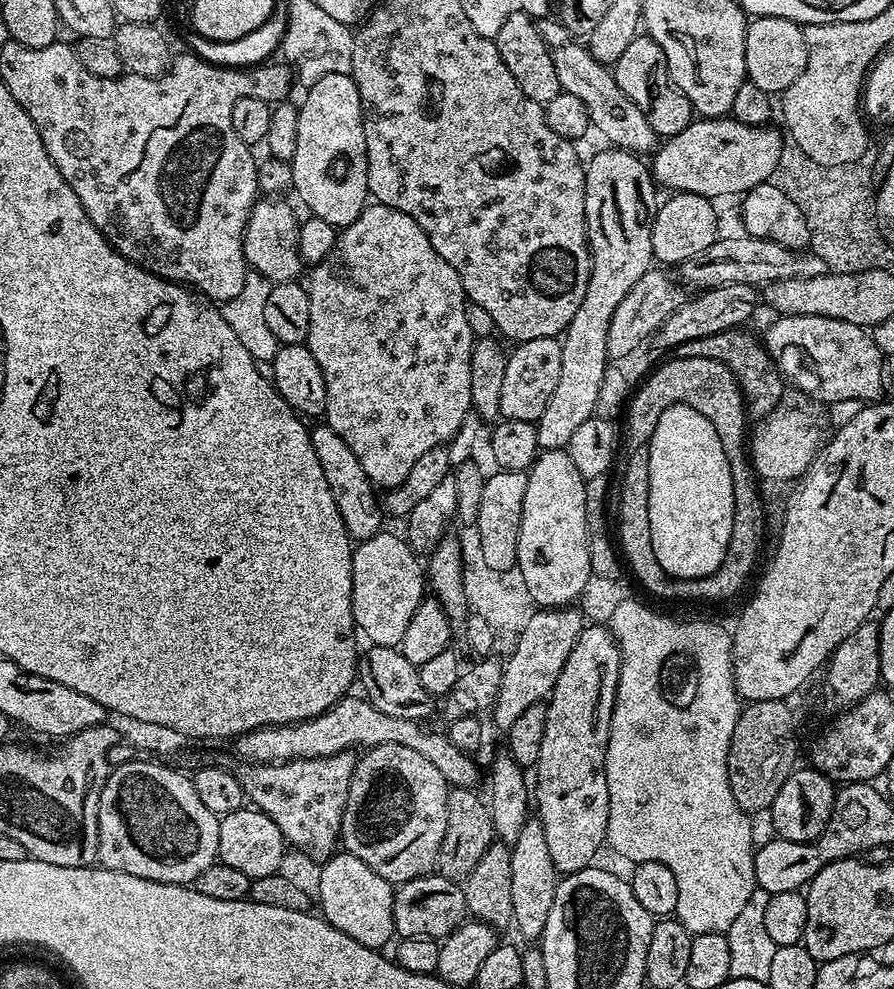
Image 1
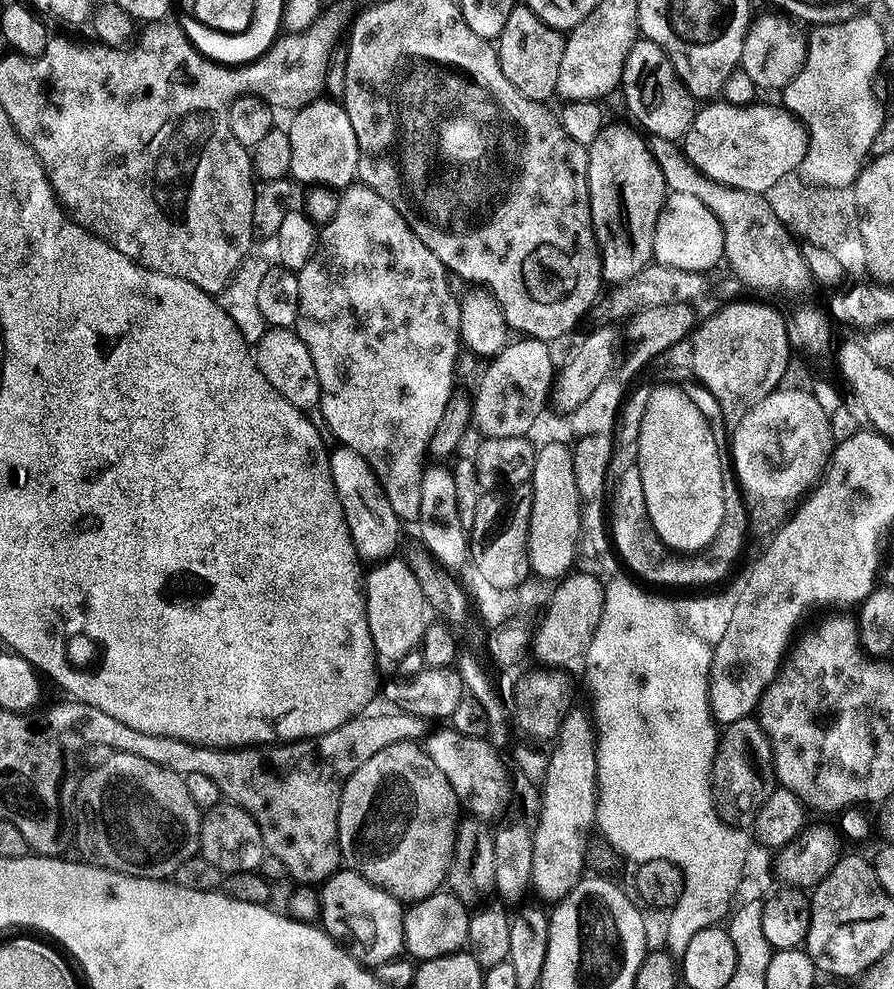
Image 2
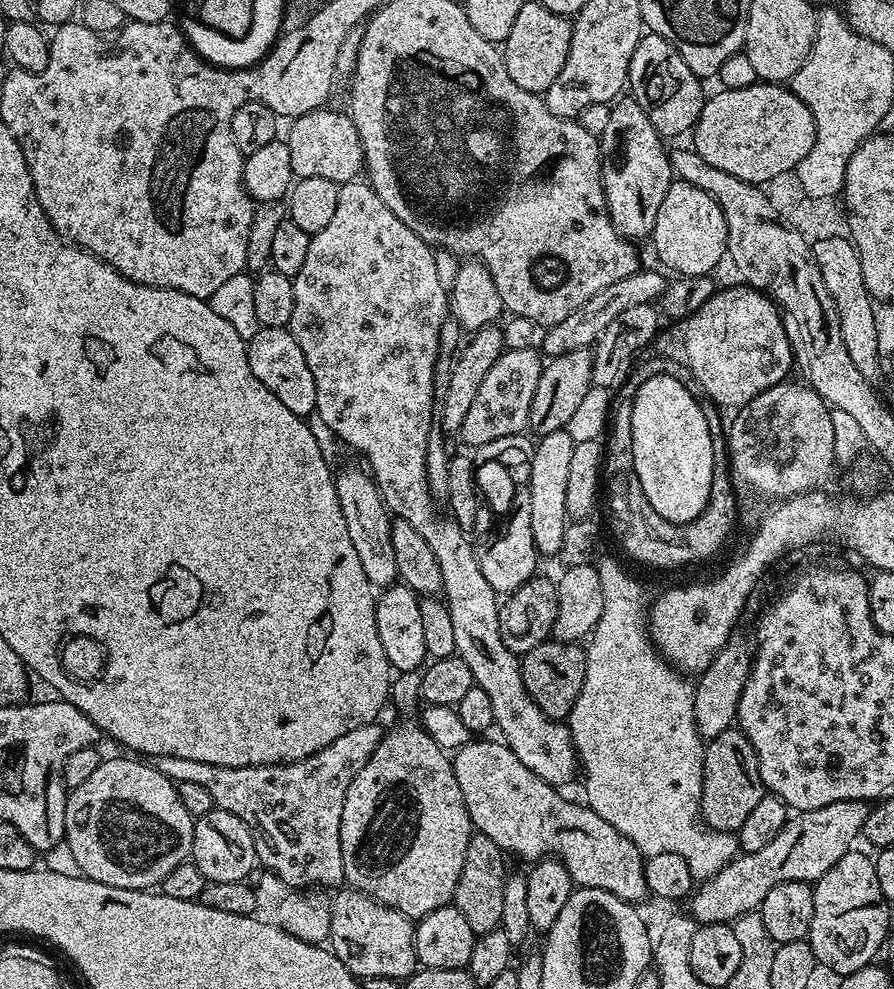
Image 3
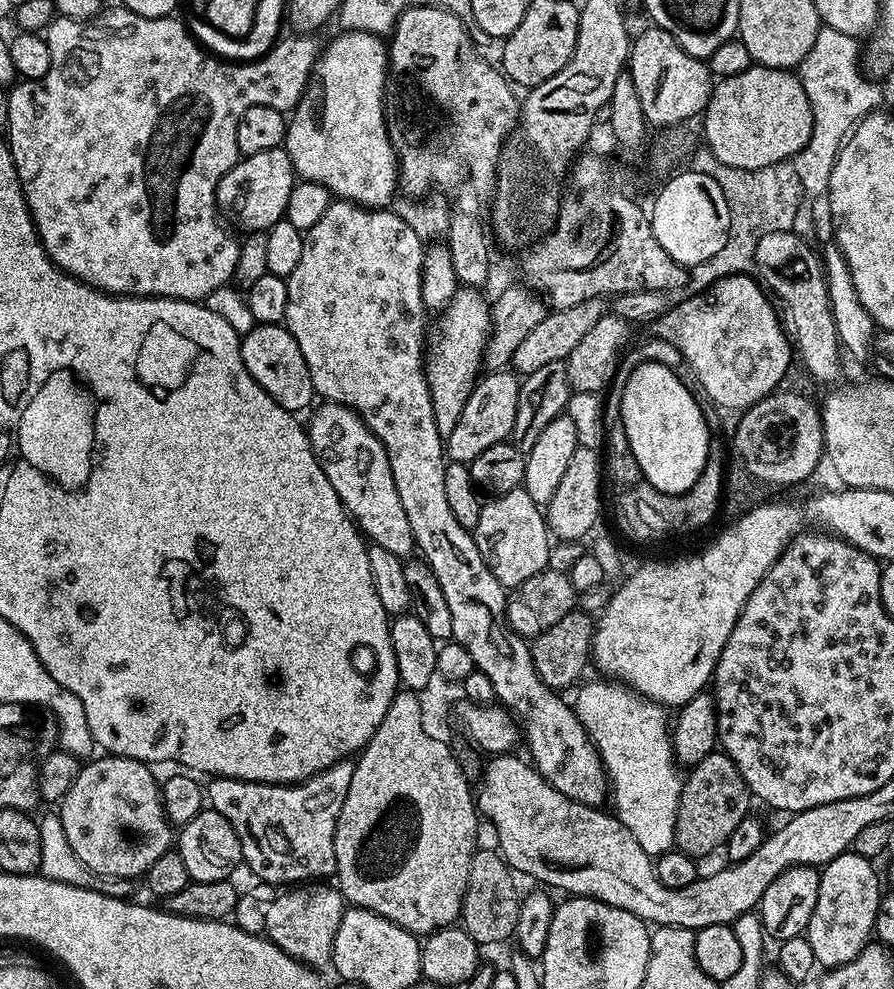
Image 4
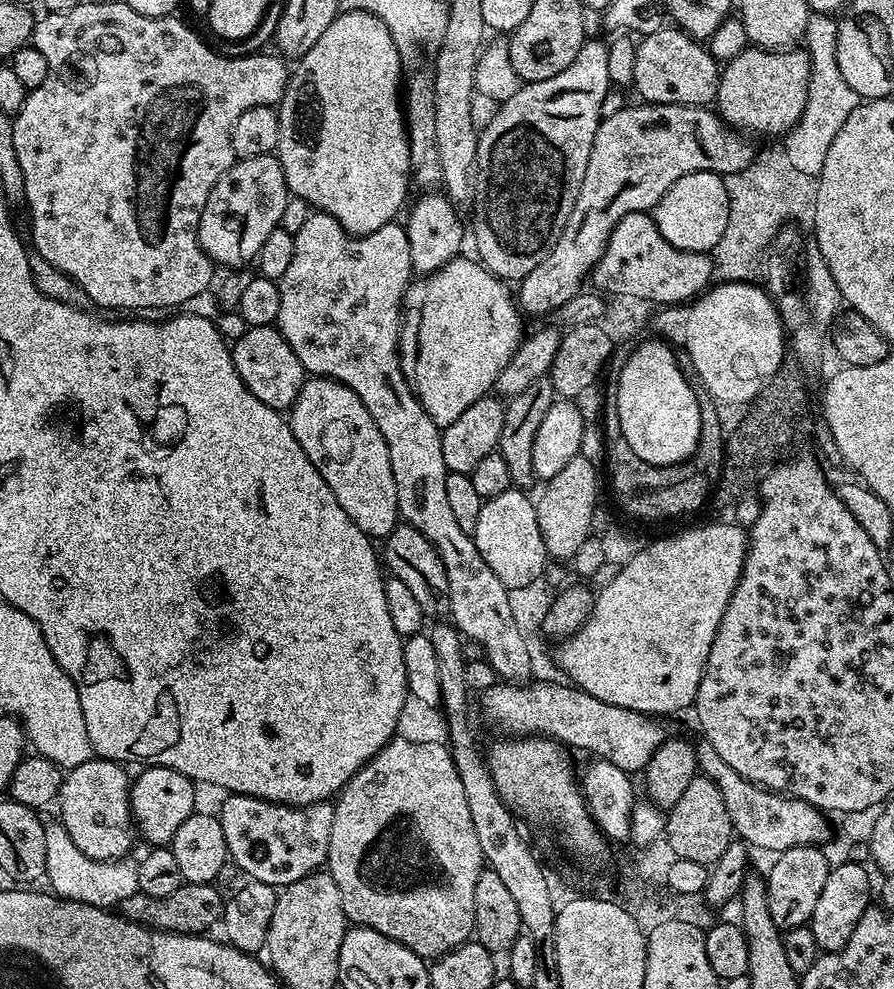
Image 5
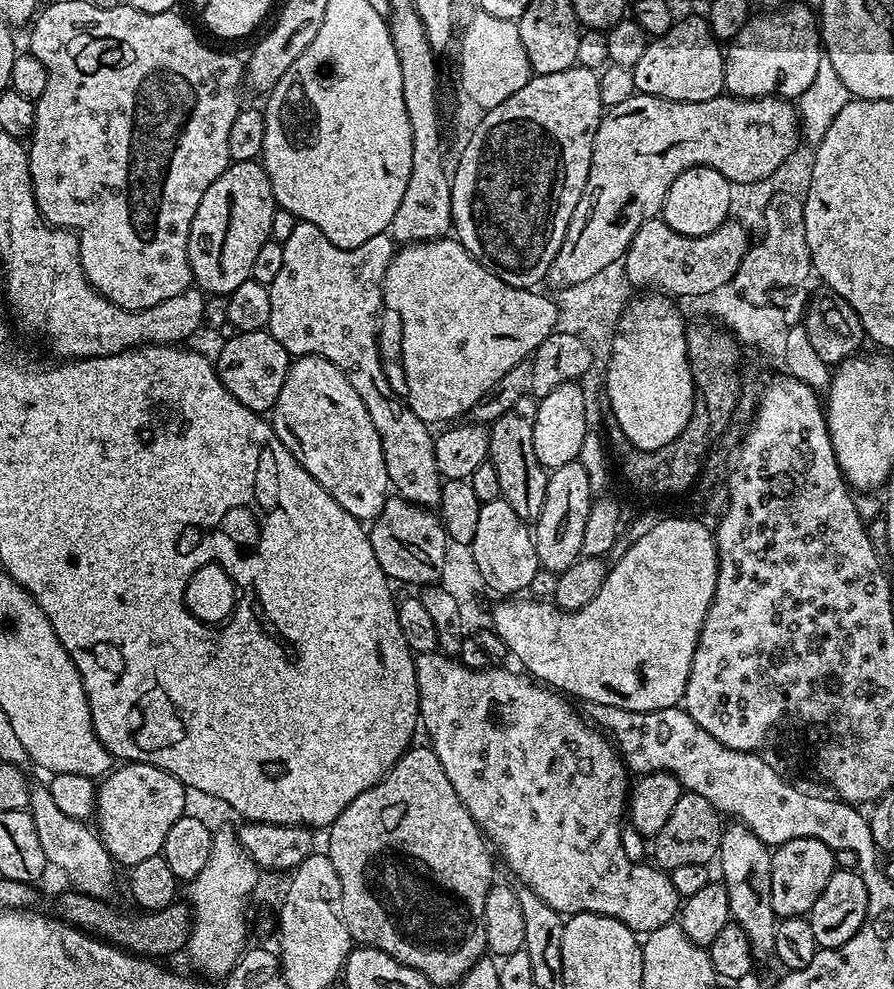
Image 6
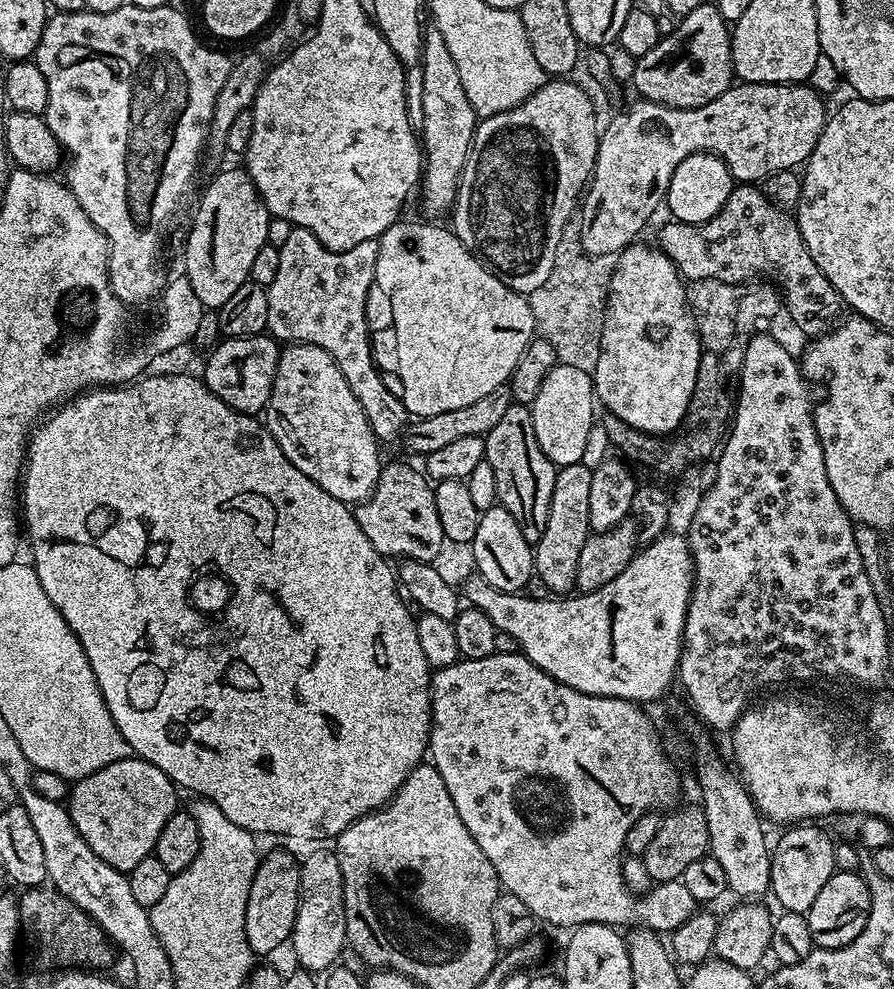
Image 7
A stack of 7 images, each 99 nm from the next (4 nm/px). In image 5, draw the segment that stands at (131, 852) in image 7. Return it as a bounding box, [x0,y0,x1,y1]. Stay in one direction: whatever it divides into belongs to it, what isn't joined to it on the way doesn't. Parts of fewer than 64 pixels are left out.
[130,766,197,846]

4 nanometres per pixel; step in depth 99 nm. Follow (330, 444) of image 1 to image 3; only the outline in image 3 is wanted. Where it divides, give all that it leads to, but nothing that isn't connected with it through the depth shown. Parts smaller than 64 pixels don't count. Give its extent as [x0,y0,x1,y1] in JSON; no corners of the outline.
[336,467,398,590]

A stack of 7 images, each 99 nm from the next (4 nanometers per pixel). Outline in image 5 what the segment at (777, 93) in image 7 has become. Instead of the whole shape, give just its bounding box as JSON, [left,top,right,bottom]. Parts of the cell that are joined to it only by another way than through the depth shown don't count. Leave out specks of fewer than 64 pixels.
[518,102,754,317]

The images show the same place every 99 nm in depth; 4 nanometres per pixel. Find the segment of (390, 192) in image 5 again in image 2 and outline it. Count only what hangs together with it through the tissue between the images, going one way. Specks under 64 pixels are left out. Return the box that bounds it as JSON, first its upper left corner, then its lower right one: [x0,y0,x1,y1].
[286,98,360,190]

